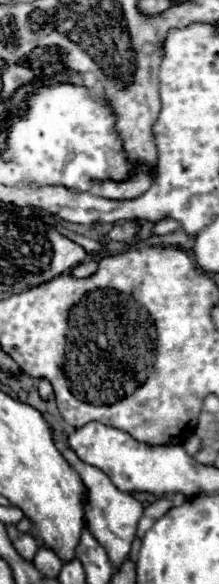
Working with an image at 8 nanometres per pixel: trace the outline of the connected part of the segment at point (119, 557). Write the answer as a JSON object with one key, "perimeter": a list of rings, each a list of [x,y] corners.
{"perimeter":[[[58,442],[56,446],[58,446],[60,452],[64,454],[64,458],[72,464],[72,468],[76,468],[76,472],[80,474],[82,482],[86,484],[86,488],[88,488],[88,492],[90,492],[88,506],[86,506],[86,520],[88,520],[88,530],[90,530],[90,534],[92,534],[92,536],[100,542],[100,546],[108,552],[114,568],[118,568],[118,566],[128,558],[130,544],[132,544],[132,540],[136,538],[138,520],[142,518],[144,506],[142,506],[132,494],[120,492],[120,490],[108,480],[108,476],[104,476],[104,472],[100,472],[98,468],[92,468],[92,466],[84,464],[82,460],[76,460],[76,454],[74,454],[64,442]]]}

